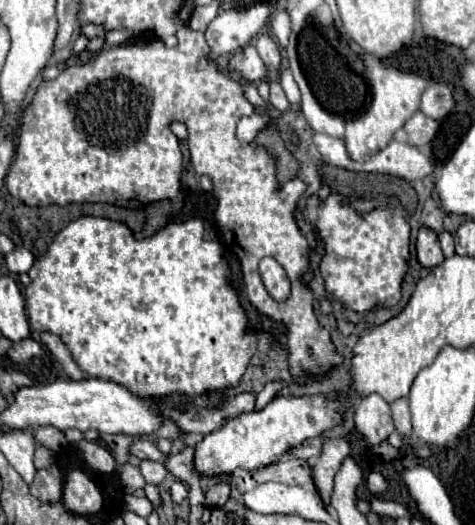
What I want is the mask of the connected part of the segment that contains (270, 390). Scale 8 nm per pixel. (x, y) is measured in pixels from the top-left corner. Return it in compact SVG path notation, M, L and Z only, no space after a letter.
M272 381L272 383L268 383L260 393L258 393L258 401L256 401L256 409L262 409L278 391L282 388L286 387L288 383L284 381Z

